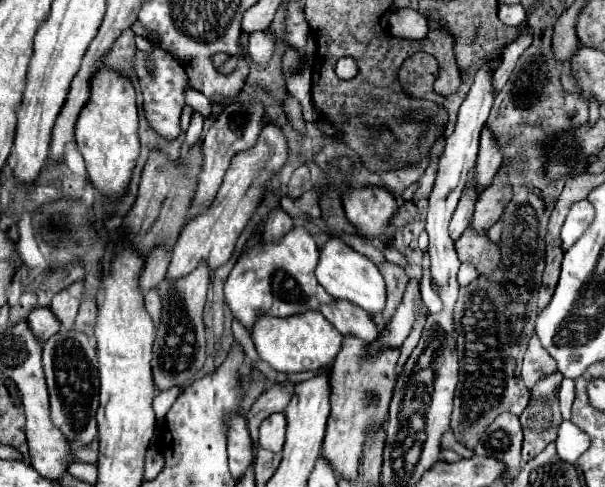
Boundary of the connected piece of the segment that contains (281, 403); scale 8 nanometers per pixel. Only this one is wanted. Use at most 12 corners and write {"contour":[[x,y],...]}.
{"contour":[[276,383],[250,407],[246,419],[256,437],[262,419],[284,411],[292,383]]}

